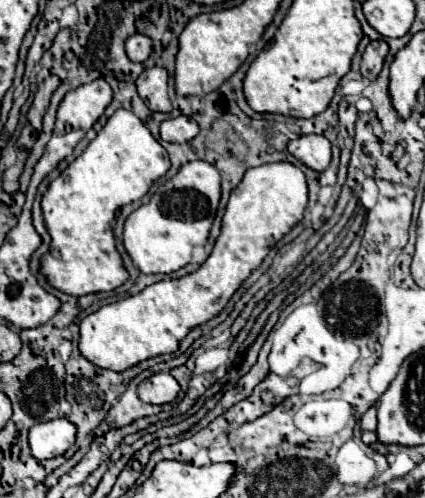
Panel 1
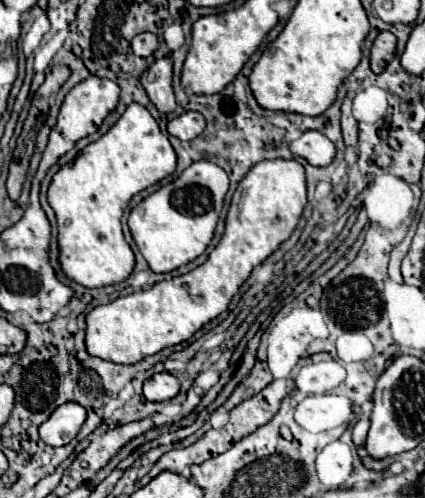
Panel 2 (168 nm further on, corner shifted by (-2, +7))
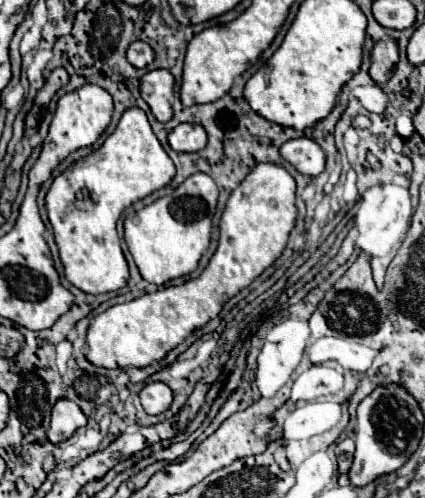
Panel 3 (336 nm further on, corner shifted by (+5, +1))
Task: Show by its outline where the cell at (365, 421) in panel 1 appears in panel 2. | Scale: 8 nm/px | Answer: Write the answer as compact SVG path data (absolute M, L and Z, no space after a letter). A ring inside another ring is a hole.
M363 417L363 419L359 419L359 421L355 423L355 427L353 427L353 441L355 441L357 447L365 441L367 431L369 431L369 419Z

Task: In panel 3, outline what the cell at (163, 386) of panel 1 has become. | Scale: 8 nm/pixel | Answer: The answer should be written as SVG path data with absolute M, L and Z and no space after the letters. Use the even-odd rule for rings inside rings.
M150 383L140 391L140 403L148 415L160 415L172 403L172 389L164 383Z

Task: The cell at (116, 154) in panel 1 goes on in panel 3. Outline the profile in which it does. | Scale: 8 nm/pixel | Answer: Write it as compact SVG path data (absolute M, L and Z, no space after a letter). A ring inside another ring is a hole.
M130 107L98 151L72 163L54 179L46 195L46 209L66 279L74 287L84 293L108 293L128 283L130 273L120 249L116 221L134 201L166 187L174 173L174 163L156 139L146 113L138 107Z

